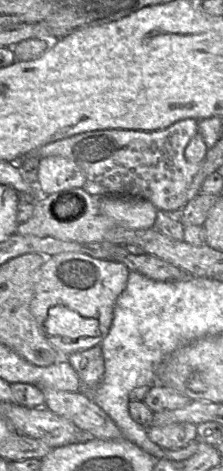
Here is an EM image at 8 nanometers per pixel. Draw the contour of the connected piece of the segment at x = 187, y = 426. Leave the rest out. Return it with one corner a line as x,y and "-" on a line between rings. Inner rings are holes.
173,423
148,428
149,439
165,450
184,448
197,440
197,425
193,423

